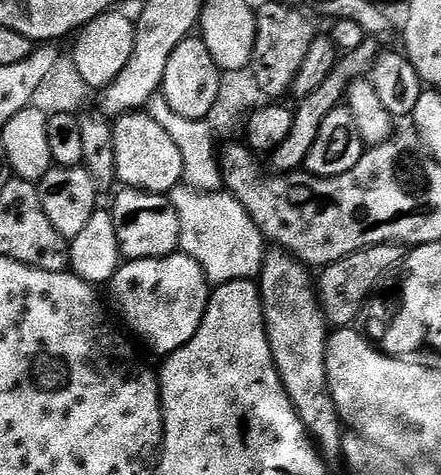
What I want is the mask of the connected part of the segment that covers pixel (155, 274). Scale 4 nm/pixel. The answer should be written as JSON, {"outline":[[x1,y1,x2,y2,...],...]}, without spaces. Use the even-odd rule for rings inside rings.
{"outline":[[182,251,170,253,161,259,141,259,120,264,117,275,109,283,109,289,115,292,115,301,127,320,127,325,155,353,170,355,178,351,201,327,201,319,207,310,207,304,213,292,205,271,189,254]]}

